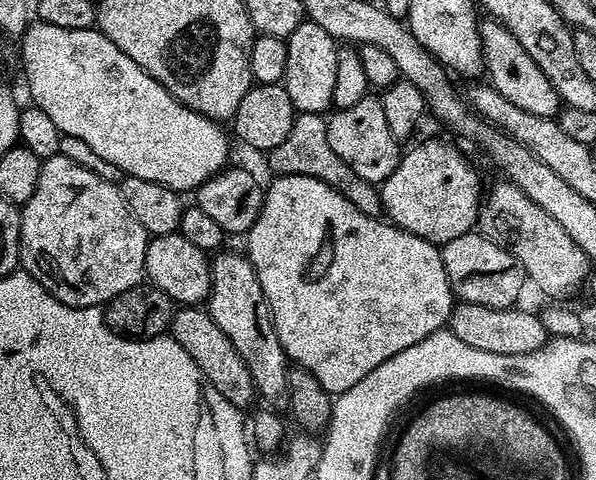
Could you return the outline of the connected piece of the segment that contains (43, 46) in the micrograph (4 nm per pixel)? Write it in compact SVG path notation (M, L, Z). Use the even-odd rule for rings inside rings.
M37 20L27 27L24 34L20 35L19 42L21 42L21 58L25 61L25 78L29 81L29 94L33 97L30 98L32 105L47 112L47 116L51 116L55 128L59 128L62 135L75 136L75 140L83 140L83 144L90 146L97 155L103 156L103 160L115 164L115 168L119 168L122 175L151 180L155 184L163 184L178 192L186 192L185 190L193 192L207 179L215 177L226 169L228 162L225 161L229 158L229 142L225 139L224 132L217 127L220 125L214 119L204 118L199 112L195 112L182 102L173 99L150 74L143 72L143 68L139 68L139 64L135 64L135 60L131 60L131 56L127 56L122 50L115 48L115 44L111 44L111 40L107 40L107 36L102 34L100 29L68 30L67 28L55 28L55 24Z

